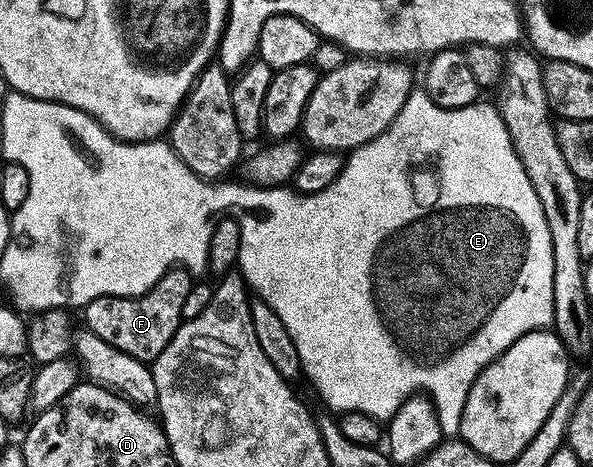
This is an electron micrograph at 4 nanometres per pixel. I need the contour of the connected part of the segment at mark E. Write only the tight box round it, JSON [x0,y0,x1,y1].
[223,91,555,438]

